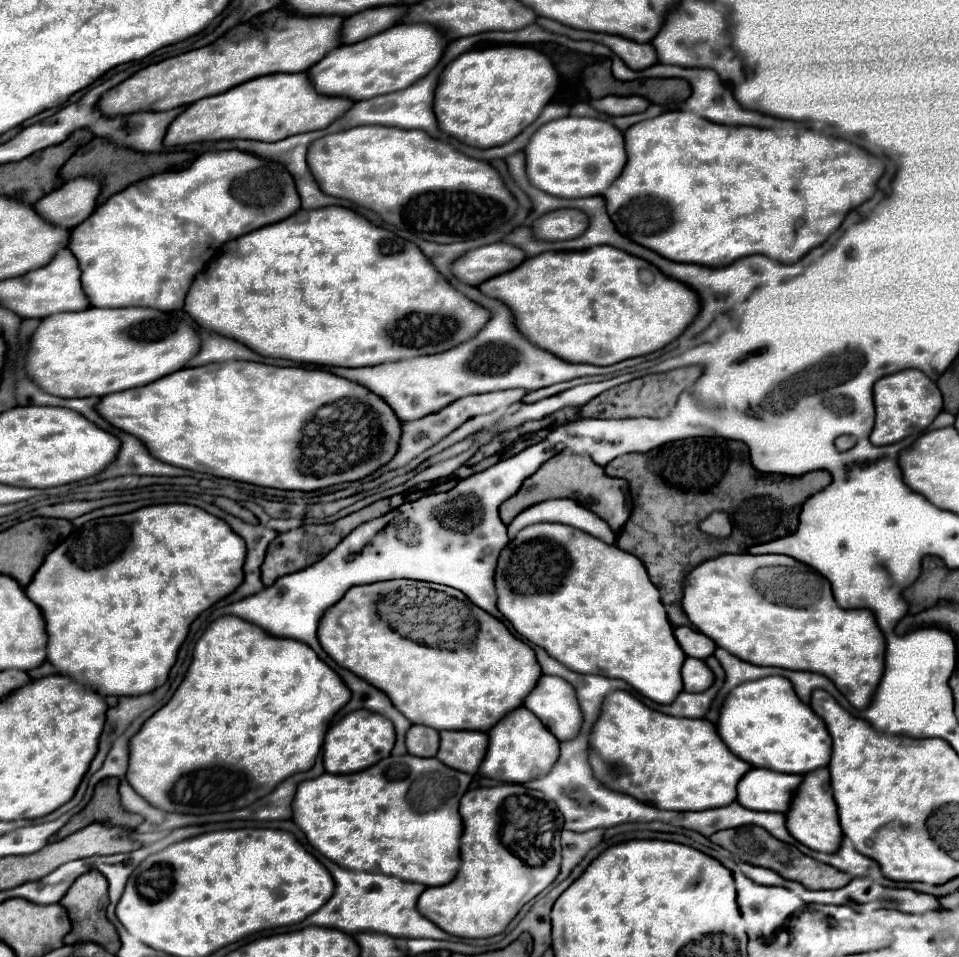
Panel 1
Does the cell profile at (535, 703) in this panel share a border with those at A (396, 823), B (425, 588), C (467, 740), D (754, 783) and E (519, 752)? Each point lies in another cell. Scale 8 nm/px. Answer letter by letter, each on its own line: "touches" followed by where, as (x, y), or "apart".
A: apart
B: touches (532, 689)
C: apart
D: apart
E: touches (542, 723)

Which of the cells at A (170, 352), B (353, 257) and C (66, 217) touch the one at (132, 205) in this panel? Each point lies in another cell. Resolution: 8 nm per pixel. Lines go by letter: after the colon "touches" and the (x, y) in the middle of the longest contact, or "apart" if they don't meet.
A: touches (131, 305)
B: touches (225, 244)
C: touches (84, 219)

